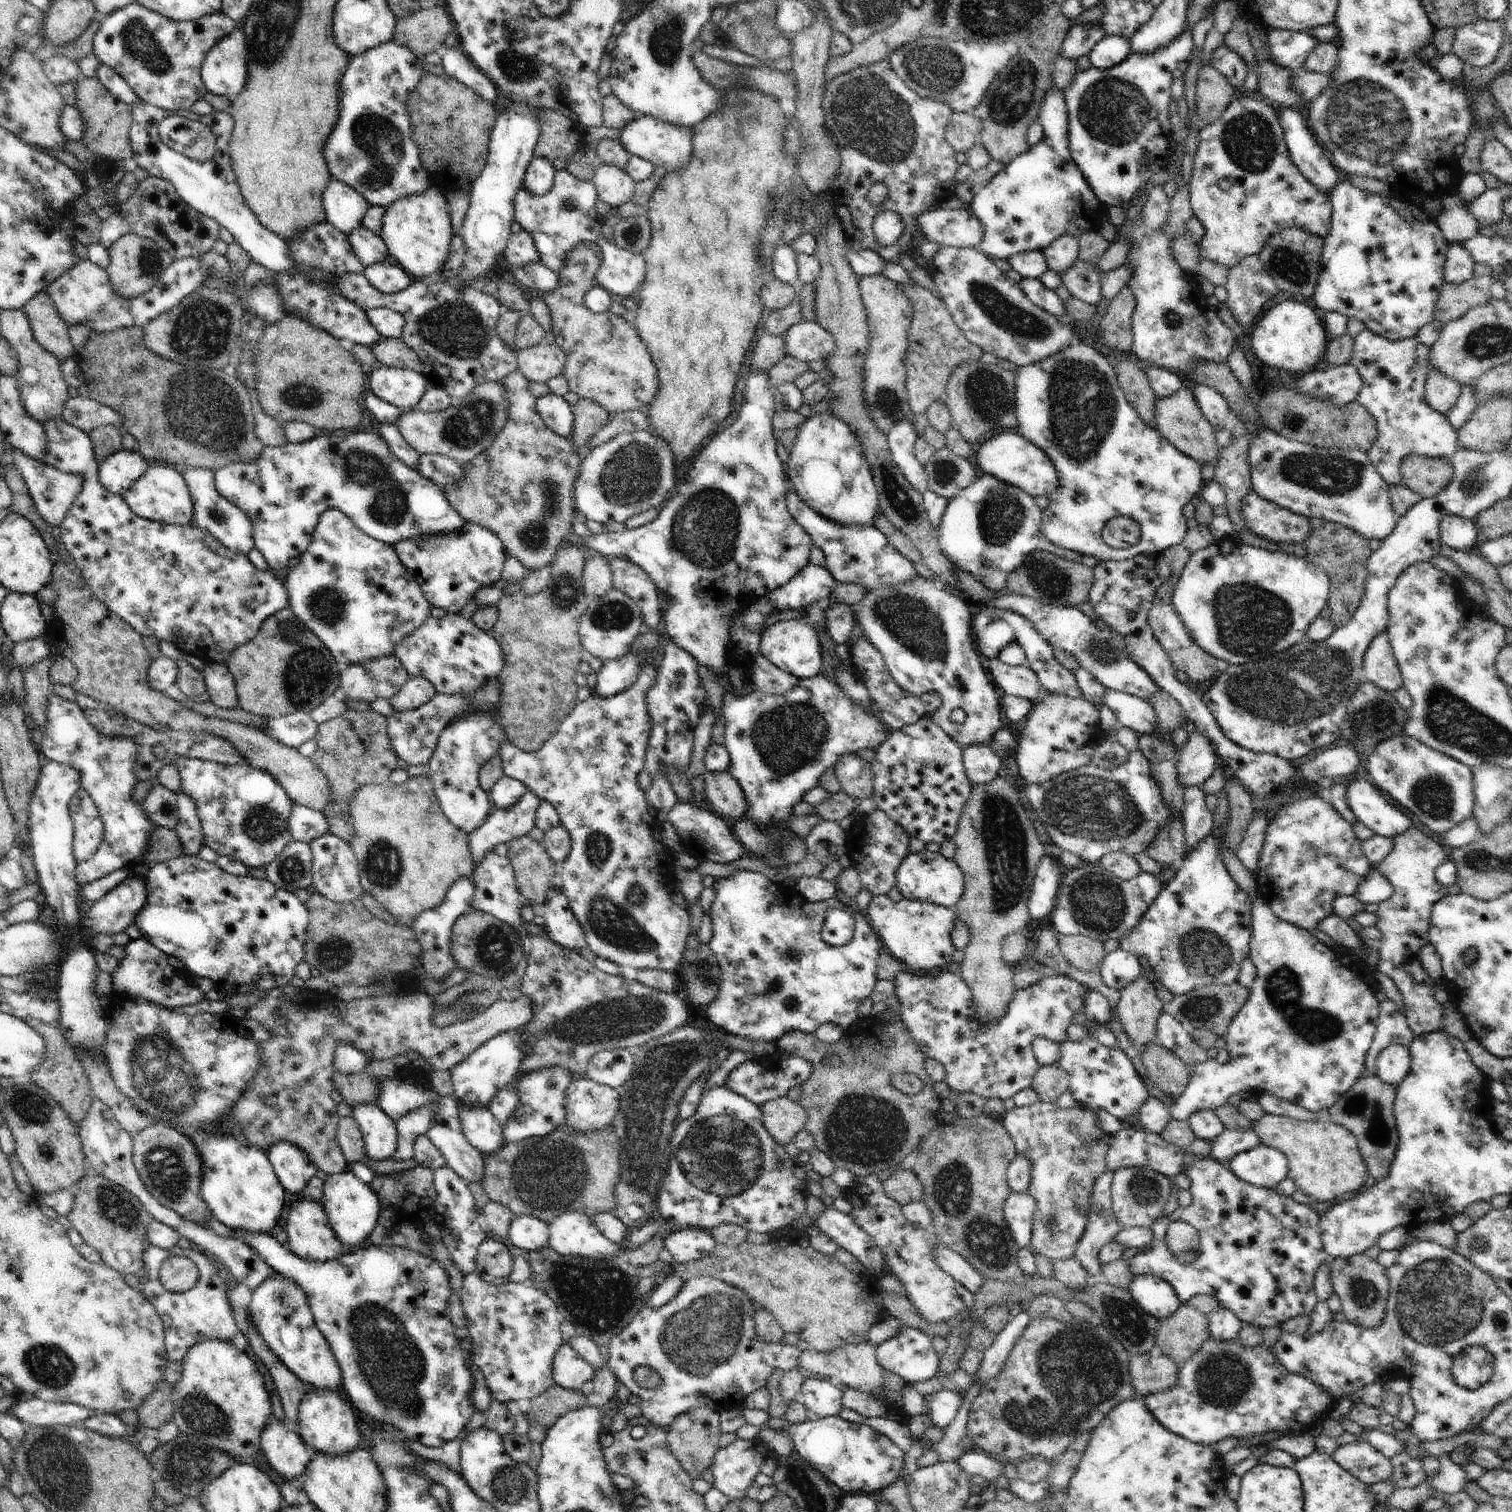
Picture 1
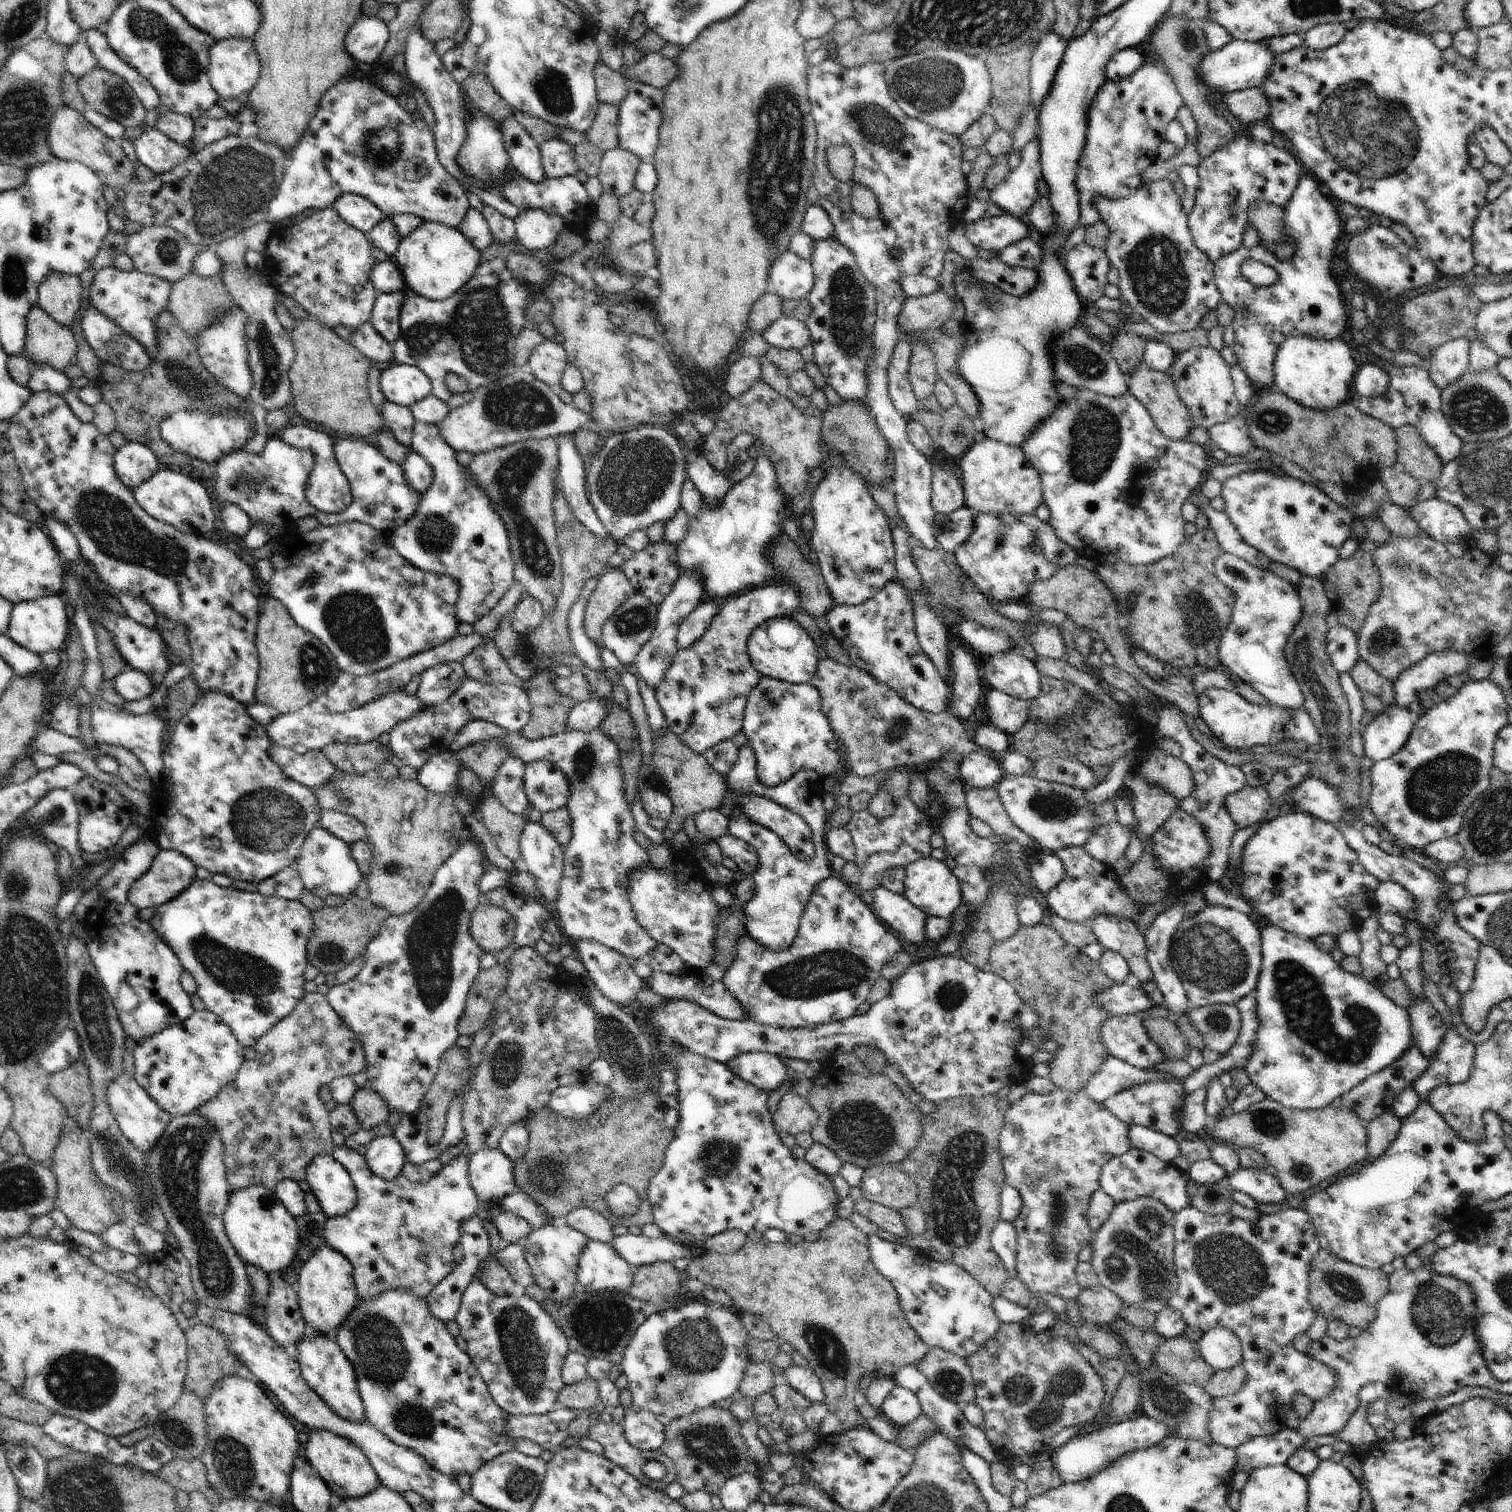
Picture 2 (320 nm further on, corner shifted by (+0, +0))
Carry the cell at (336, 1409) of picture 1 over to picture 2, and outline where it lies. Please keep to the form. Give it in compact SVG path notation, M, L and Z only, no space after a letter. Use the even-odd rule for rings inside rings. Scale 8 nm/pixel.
M312 1429L303 1458L319 1472L331 1492L336 1492L336 1496L342 1501L362 1498L381 1485L363 1450L354 1446L347 1438L330 1431Z

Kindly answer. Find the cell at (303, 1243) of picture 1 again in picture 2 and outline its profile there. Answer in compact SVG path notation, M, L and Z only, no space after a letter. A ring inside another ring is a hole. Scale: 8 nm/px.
M322 1244L312 1251L298 1278L295 1287L304 1320L320 1335L334 1336L359 1303L350 1261L330 1245Z

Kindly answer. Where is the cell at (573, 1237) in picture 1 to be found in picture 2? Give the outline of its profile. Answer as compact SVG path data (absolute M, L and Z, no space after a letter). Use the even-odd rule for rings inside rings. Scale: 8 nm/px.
M589 1240L580 1255L577 1279L581 1288L590 1294L606 1291L628 1293L636 1271L637 1268L628 1264L628 1261L622 1258L608 1243Z

